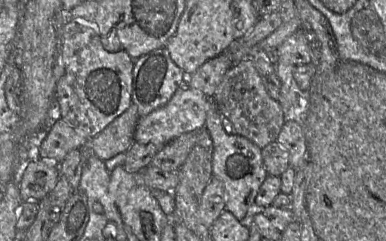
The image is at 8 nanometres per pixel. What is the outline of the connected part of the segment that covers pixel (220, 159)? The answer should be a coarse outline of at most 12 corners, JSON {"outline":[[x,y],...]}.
{"outline":[[210,99],[204,127],[225,210],[248,222],[268,176],[261,149],[227,133]]}

